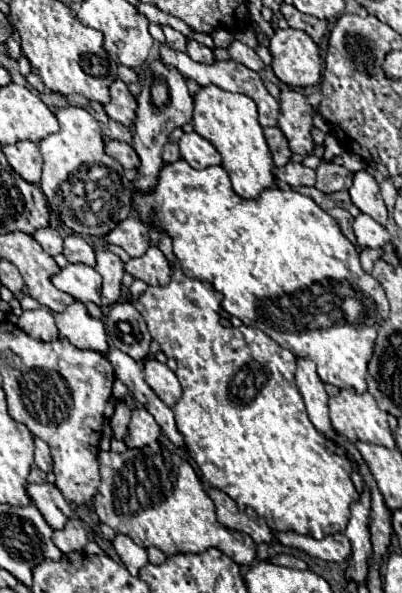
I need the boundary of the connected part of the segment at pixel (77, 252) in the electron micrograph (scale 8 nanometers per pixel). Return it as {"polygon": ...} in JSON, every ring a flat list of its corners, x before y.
{"polygon":[[71,234,65,238,65,250,63,256,71,262,71,264,87,264,87,266,95,266,95,250,77,234]]}

